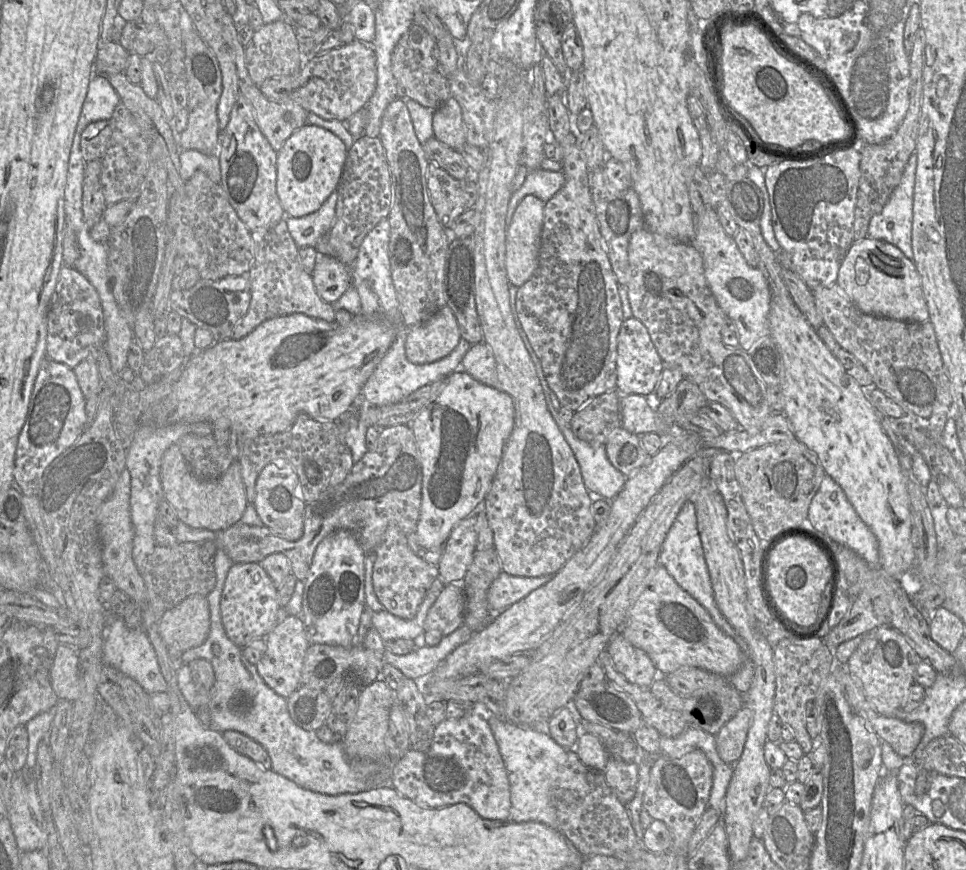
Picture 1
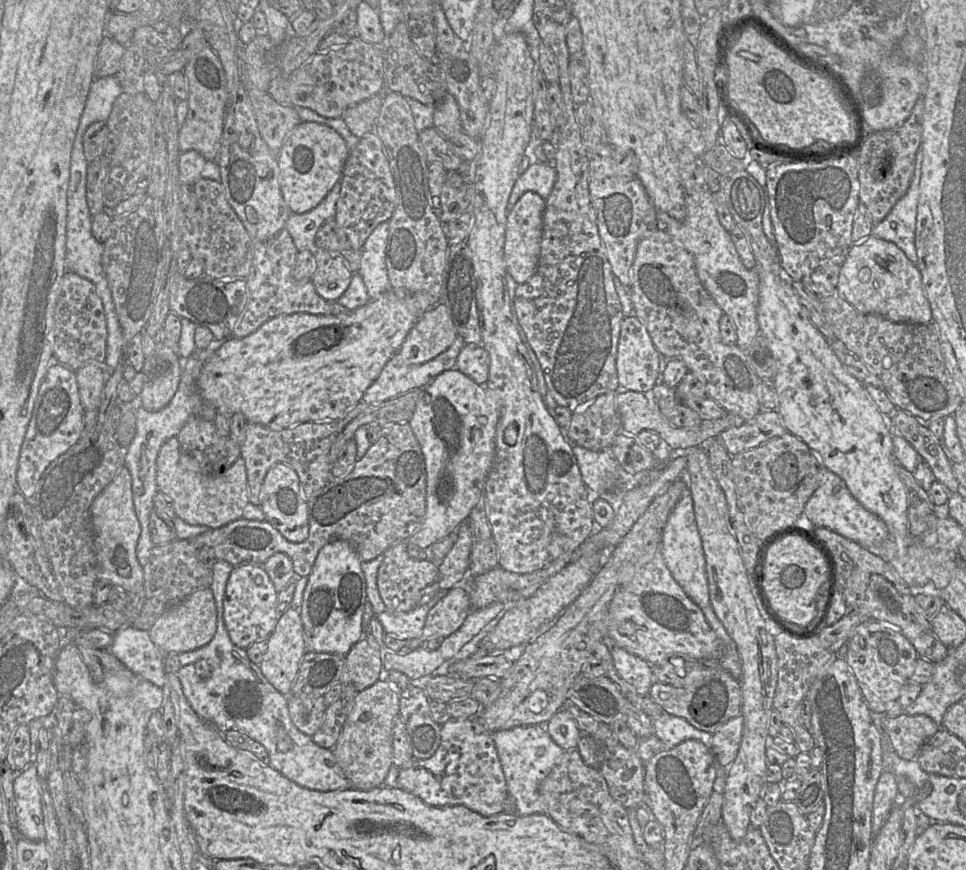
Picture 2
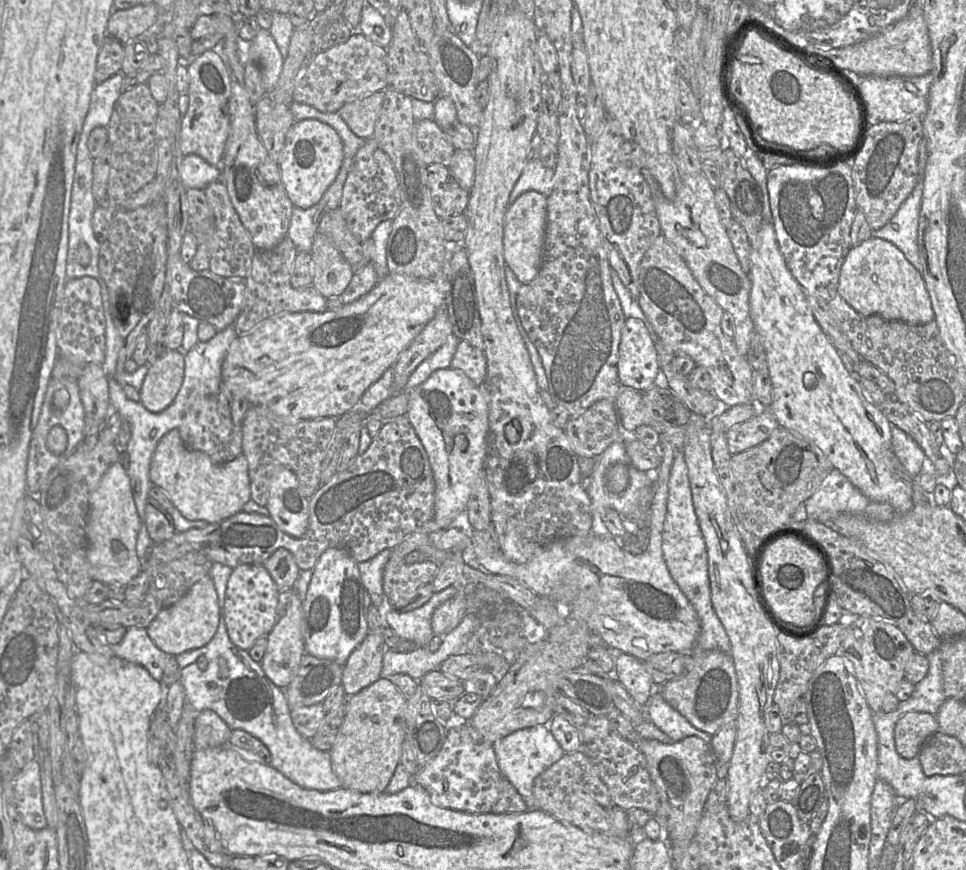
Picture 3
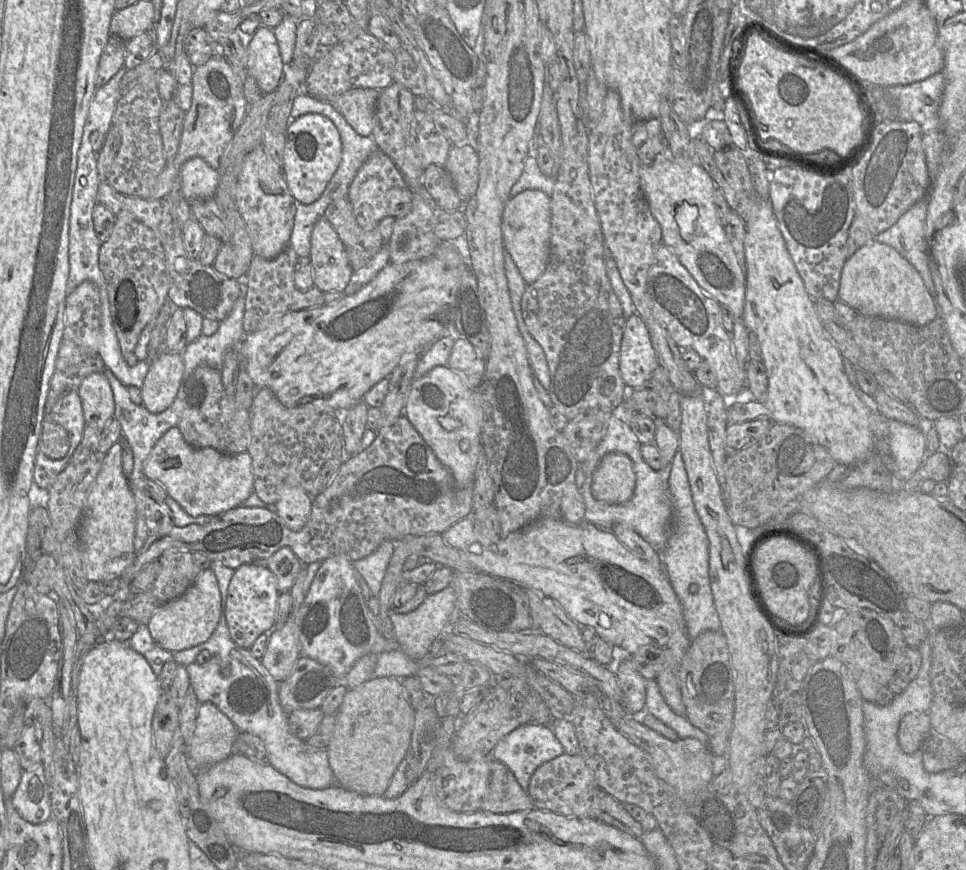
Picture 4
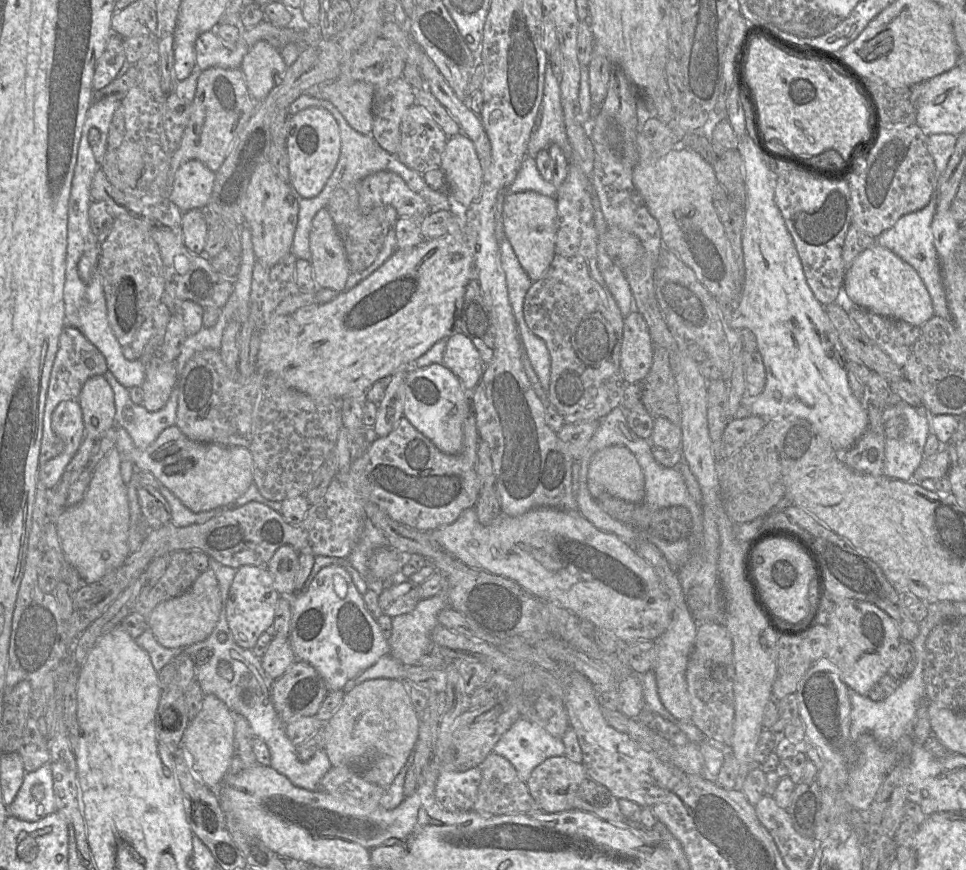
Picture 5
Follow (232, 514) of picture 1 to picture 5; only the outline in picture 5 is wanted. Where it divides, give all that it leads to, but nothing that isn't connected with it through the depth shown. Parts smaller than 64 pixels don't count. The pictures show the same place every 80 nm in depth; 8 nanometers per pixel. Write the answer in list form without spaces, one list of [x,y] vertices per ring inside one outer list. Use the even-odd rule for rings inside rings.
[[[176,425],[165,429],[146,449],[137,448],[129,433],[117,426],[116,448],[122,461],[129,460],[135,470],[153,474],[186,507],[196,513],[233,505],[254,482],[253,456],[249,449],[195,442],[187,438]]]

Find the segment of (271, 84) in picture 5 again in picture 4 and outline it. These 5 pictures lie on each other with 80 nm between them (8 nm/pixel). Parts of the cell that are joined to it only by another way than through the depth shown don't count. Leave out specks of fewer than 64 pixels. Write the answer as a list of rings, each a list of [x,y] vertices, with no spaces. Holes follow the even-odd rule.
[[[261,25],[249,38],[246,73],[254,78],[263,94],[268,94],[277,89],[283,71],[284,63],[273,29]]]

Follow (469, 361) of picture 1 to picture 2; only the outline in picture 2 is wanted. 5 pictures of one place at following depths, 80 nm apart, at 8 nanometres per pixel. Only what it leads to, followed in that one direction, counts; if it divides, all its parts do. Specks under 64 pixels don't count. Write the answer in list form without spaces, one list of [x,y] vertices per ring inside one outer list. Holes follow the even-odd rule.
[[[465,344],[455,365],[458,371],[472,379],[476,384],[483,386],[488,381],[489,367],[489,354],[482,344]]]

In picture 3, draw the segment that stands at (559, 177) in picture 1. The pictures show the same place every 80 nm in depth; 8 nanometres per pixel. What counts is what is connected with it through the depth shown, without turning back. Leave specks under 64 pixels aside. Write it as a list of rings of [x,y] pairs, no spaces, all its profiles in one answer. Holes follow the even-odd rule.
[[[530,159],[516,182],[510,196],[508,205],[525,191],[534,190],[548,197],[554,186],[554,169],[545,167],[540,159]]]

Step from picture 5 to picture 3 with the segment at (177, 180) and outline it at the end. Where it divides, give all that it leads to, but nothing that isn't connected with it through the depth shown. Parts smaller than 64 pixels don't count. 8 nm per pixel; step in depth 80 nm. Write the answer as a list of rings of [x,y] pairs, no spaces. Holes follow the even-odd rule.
[[[190,154],[182,158],[180,176],[186,189],[204,190],[210,183],[221,178],[220,167],[208,164],[198,155]]]

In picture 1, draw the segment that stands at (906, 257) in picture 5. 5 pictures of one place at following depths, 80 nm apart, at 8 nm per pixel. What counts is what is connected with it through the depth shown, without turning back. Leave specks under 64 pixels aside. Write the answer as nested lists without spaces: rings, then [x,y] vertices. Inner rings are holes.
[[[917,155],[910,156],[899,185],[882,211],[870,220],[867,237],[886,241],[913,261],[912,223]]]

